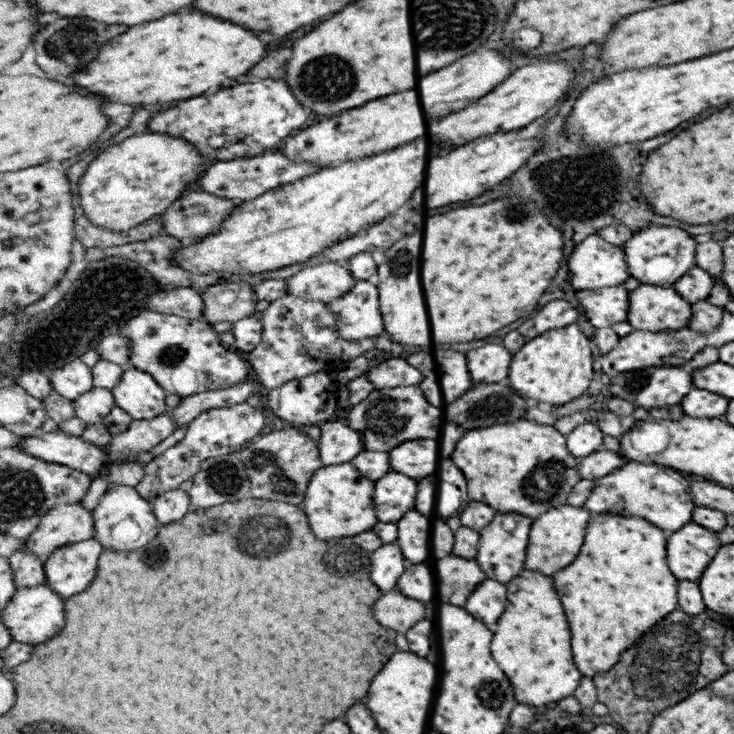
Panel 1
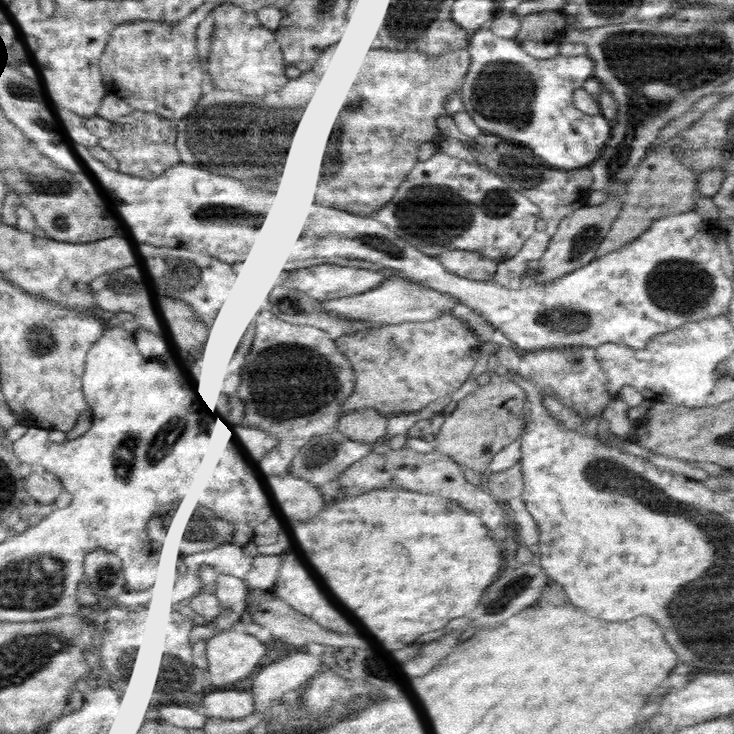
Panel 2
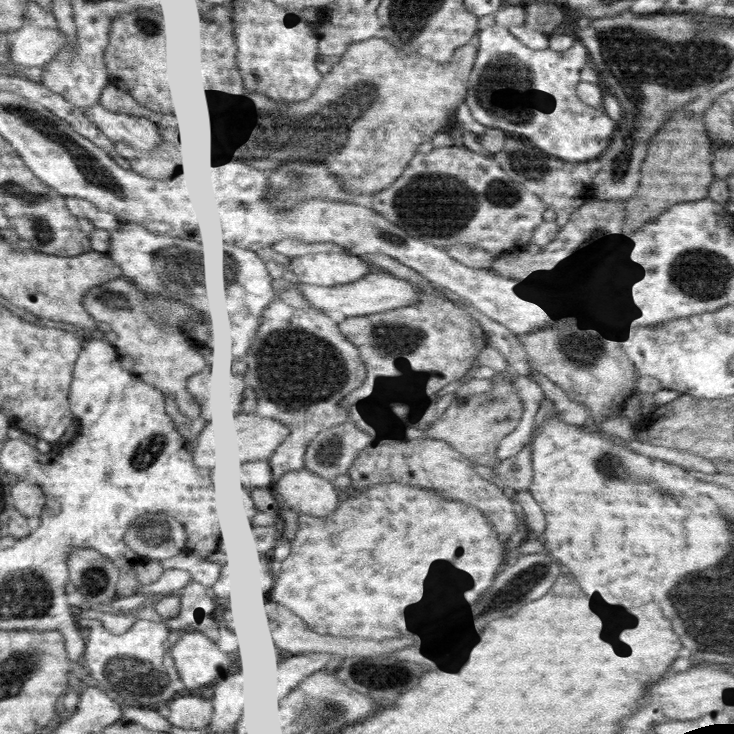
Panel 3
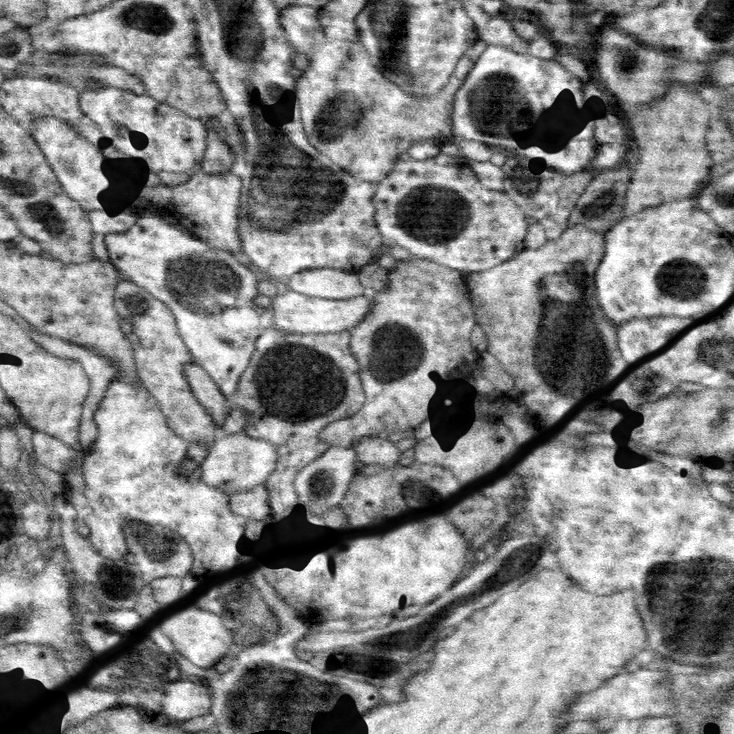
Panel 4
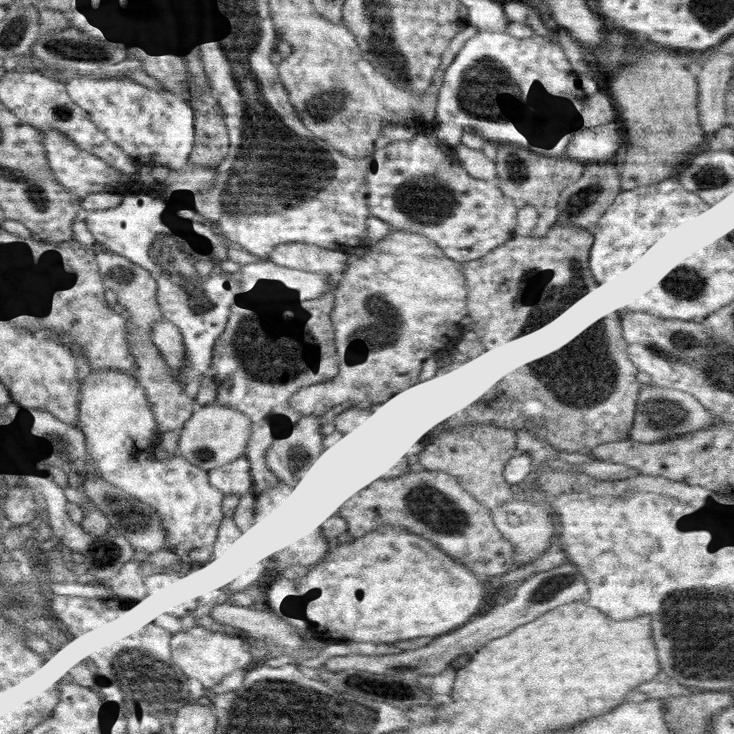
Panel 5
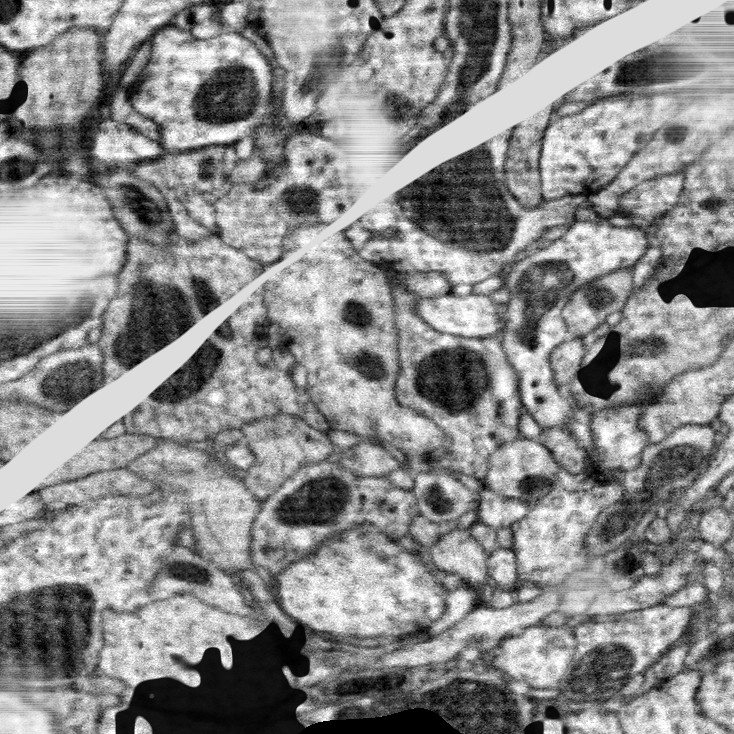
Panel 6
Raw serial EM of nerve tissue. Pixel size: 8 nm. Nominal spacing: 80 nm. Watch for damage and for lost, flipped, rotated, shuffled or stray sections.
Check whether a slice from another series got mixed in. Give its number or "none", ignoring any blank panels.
1

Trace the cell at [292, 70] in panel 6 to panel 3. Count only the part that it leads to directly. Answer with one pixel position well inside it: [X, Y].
[423, 12]

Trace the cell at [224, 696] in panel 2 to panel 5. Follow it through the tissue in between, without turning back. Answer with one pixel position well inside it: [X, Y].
[191, 723]

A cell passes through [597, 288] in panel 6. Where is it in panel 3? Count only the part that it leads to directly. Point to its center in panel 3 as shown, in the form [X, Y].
[165, 359]

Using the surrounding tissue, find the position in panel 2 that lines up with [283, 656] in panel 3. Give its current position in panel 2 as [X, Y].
[288, 651]

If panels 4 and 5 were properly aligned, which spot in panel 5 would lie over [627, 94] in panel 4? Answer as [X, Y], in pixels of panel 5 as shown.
[616, 78]

